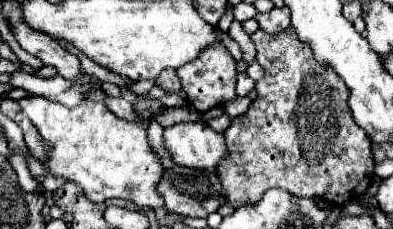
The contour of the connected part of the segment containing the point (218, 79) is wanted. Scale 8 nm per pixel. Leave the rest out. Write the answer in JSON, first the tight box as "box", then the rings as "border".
{"box":[177,45,237,113],"border":[[[213,45],[213,47],[203,49],[201,55],[193,63],[179,67],[177,75],[181,79],[183,89],[187,91],[189,105],[199,113],[207,113],[209,109],[213,109],[217,105],[225,105],[237,97],[237,93],[235,93],[235,83],[237,83],[235,59],[229,55],[229,51],[223,45]]]}

